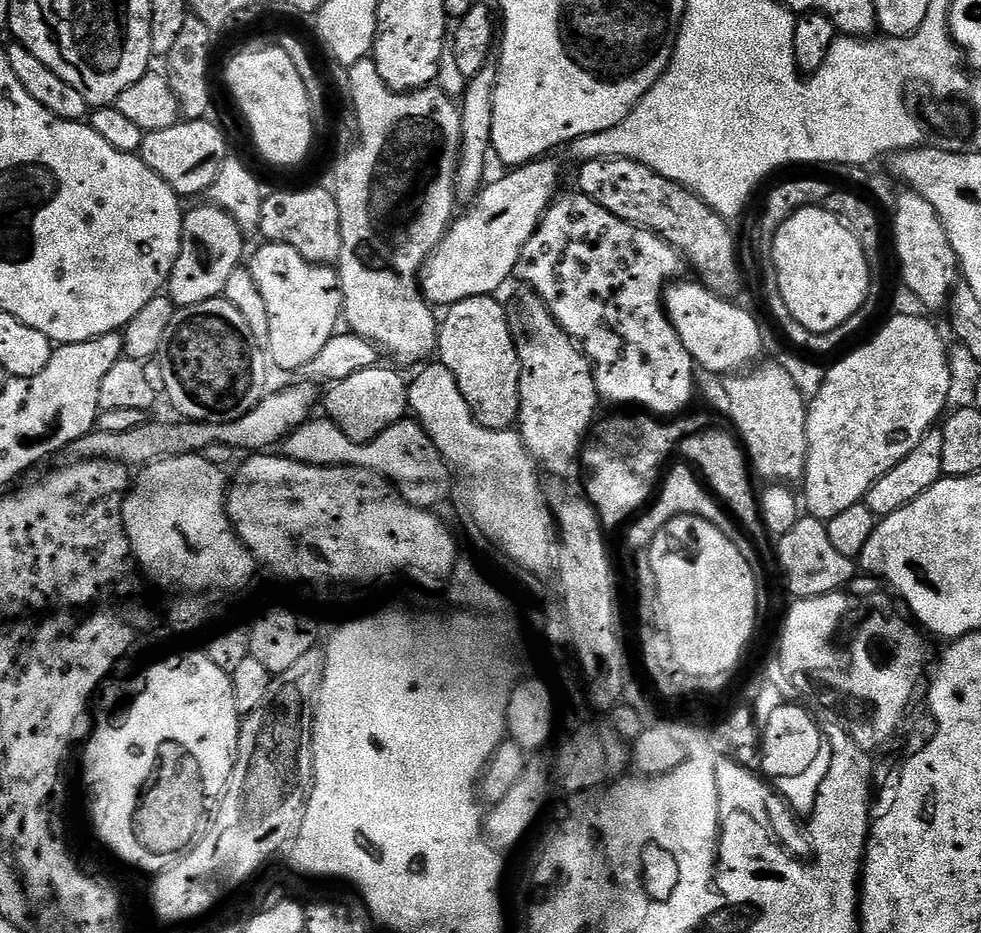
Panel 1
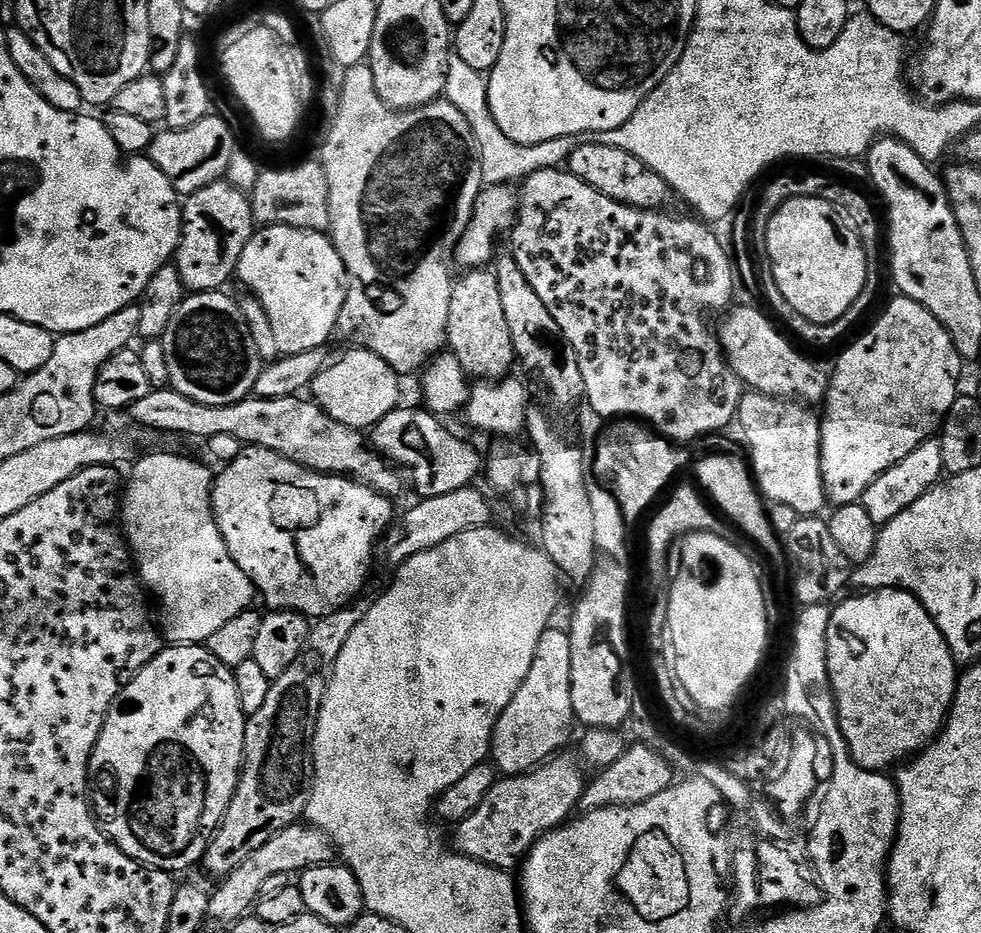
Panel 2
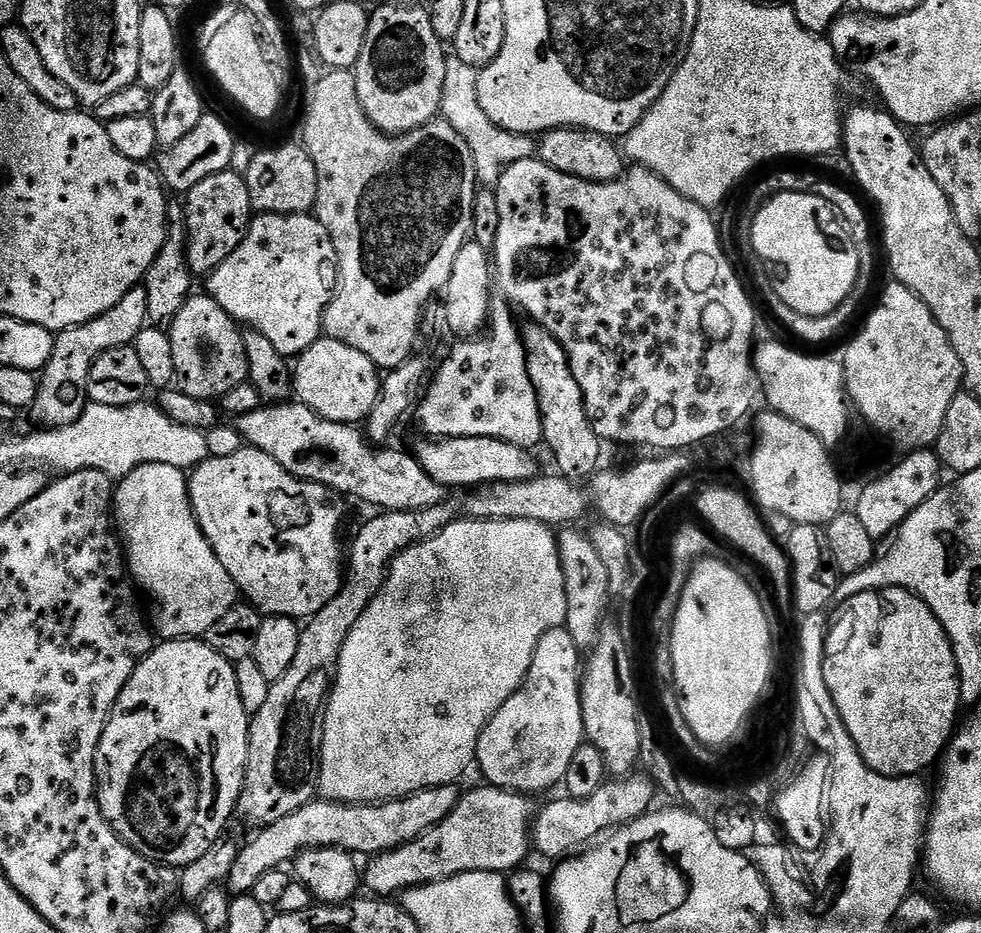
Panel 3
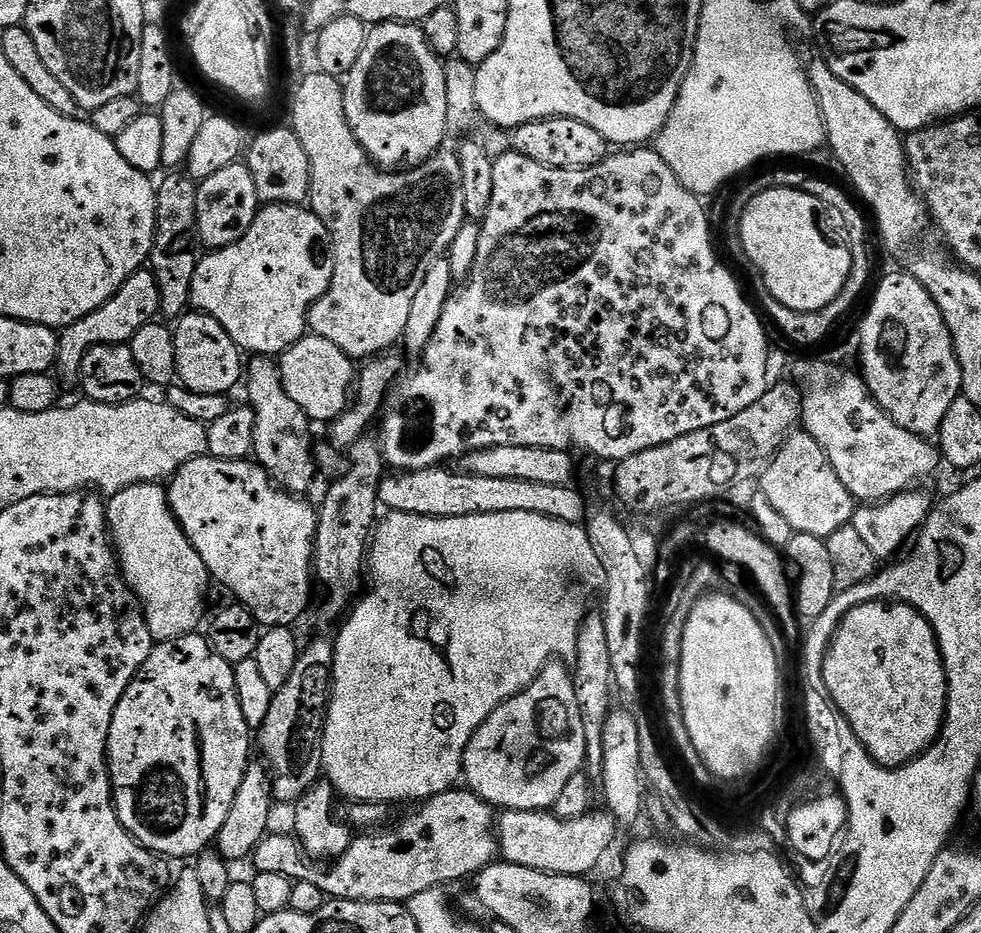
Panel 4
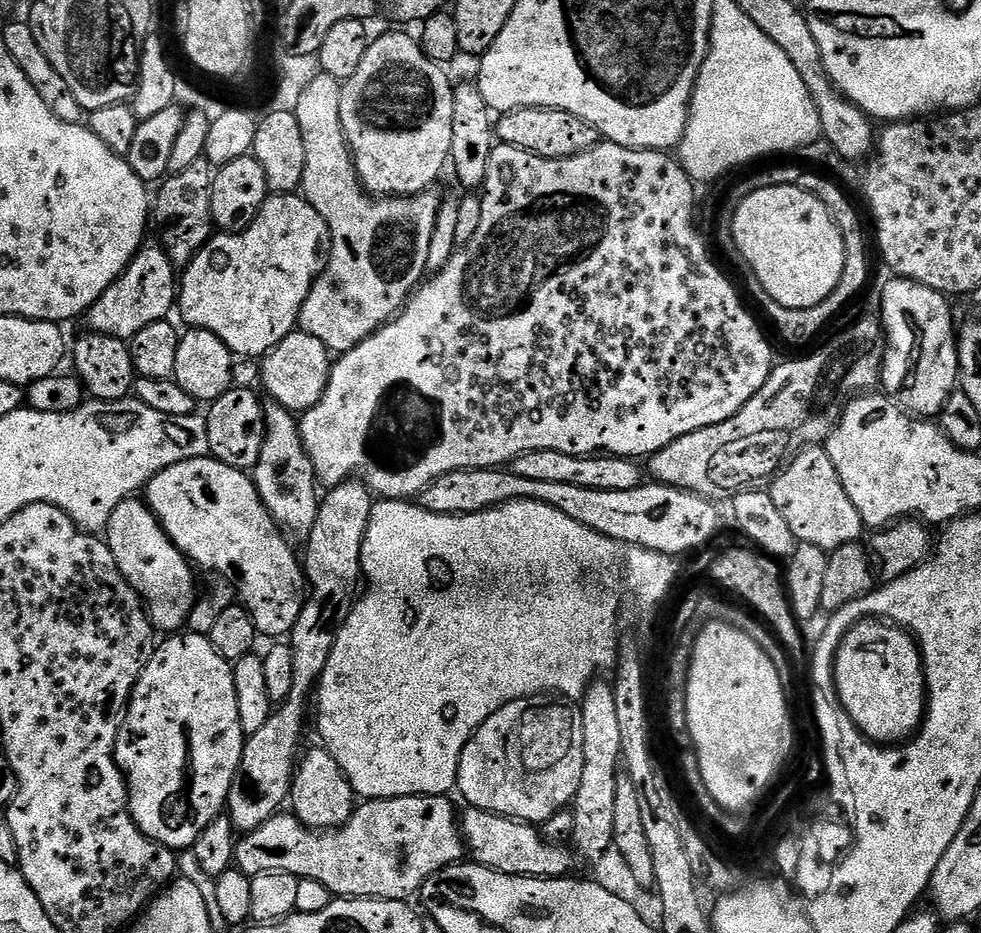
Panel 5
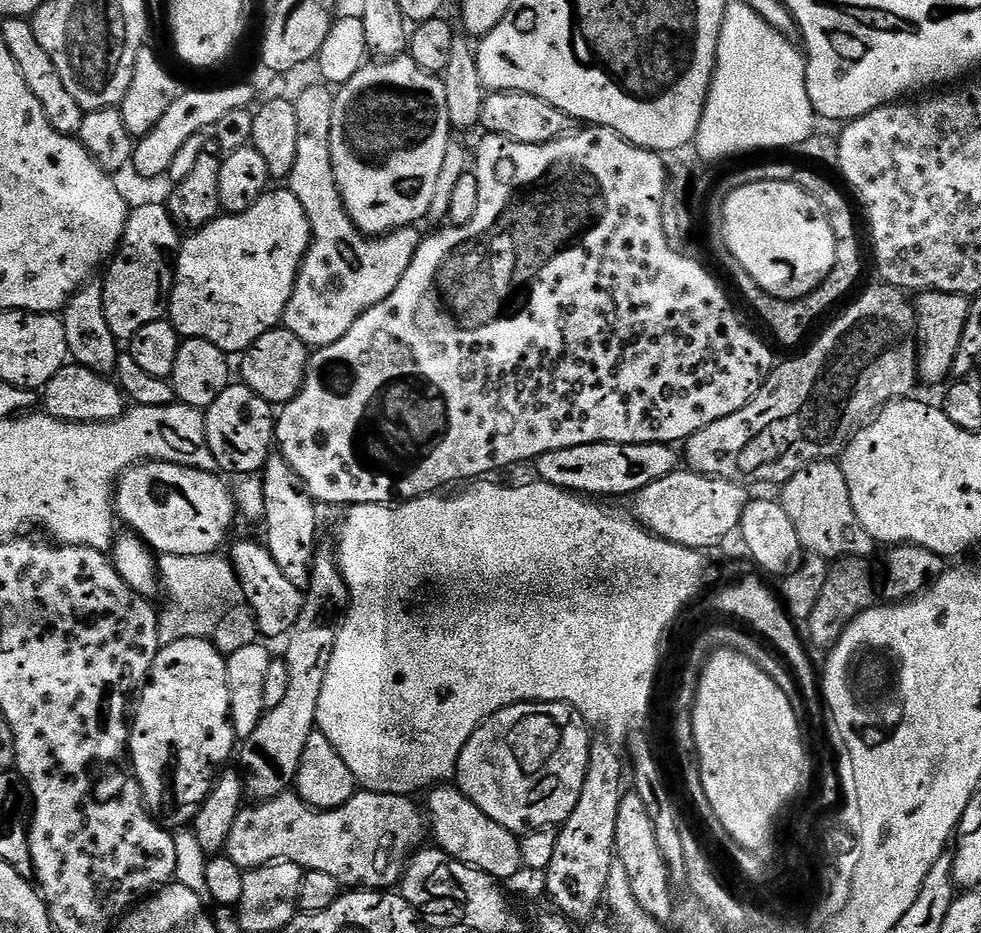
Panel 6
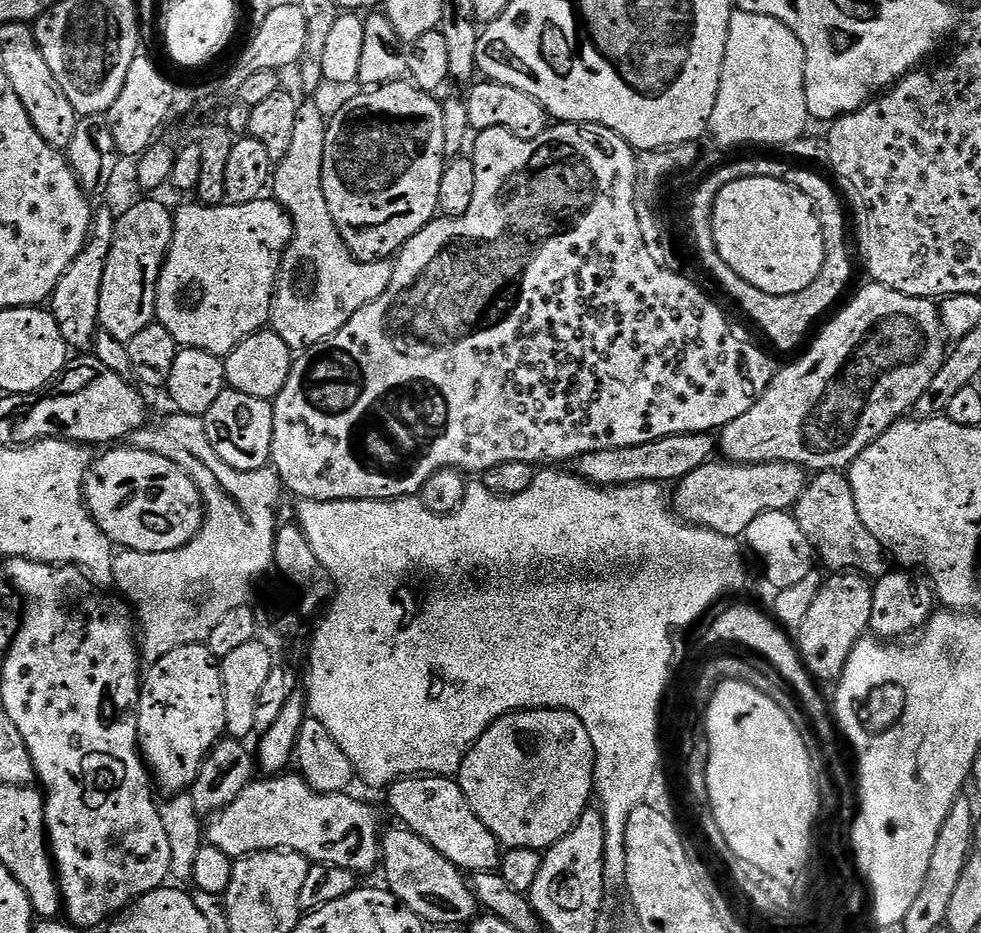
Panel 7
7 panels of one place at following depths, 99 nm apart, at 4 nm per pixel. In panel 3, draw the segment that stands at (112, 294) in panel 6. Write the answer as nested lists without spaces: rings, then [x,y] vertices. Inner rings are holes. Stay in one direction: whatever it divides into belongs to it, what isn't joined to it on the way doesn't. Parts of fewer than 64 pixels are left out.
[[[137,286],[130,290],[130,294],[126,294],[126,298],[122,298],[122,302],[118,302],[118,306],[106,310],[106,314],[82,326],[74,326],[59,333],[56,336],[52,360],[44,367],[39,377],[38,398],[30,409],[30,415],[40,423],[37,425],[44,428],[61,428],[70,426],[70,422],[77,420],[90,403],[88,383],[94,362],[106,350],[114,350],[127,344],[135,345],[138,334],[148,323],[146,290],[142,286]]]

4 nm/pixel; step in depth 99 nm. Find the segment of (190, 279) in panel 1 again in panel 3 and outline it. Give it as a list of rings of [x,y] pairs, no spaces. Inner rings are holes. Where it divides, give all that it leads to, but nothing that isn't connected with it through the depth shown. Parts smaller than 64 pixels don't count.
[[[225,170],[198,182],[186,193],[183,205],[184,227],[188,230],[188,265],[193,277],[207,278],[238,250],[248,234],[254,219],[250,190],[241,173]]]

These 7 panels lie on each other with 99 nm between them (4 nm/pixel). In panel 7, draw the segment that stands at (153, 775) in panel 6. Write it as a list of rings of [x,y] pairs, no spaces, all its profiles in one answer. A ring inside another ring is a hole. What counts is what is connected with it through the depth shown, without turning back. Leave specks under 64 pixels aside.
[[[207,643],[203,644],[187,644],[178,650],[170,650],[170,654],[166,654],[161,660],[155,661],[151,665],[152,668],[143,673],[142,683],[140,686],[140,707],[136,713],[138,718],[138,734],[140,754],[144,758],[144,763],[148,765],[148,771],[154,777],[155,783],[164,794],[184,794],[191,789],[192,784],[198,778],[198,770],[202,766],[202,762],[206,758],[206,754],[216,745],[217,742],[225,735],[226,732],[226,698],[224,697],[224,683],[220,677],[220,666],[217,657],[213,656],[211,650],[208,649]]]

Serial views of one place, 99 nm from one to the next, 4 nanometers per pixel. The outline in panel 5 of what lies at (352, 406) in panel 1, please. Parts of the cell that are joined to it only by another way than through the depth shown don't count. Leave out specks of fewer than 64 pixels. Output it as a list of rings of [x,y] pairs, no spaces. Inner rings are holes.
[[[299,330],[283,338],[282,342],[274,346],[272,352],[263,357],[260,368],[260,380],[266,391],[272,395],[271,399],[287,408],[293,414],[303,414],[313,408],[322,398],[327,388],[328,379],[334,369],[333,357],[328,348],[318,342],[310,334]]]

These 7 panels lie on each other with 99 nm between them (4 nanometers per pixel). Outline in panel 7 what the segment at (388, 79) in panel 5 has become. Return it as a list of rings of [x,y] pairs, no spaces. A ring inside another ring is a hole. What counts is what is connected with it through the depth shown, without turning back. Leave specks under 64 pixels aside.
[[[411,82],[381,84],[360,91],[364,92],[350,97],[333,116],[331,113],[328,120],[326,150],[322,158],[322,190],[326,194],[326,206],[330,206],[334,226],[338,226],[338,230],[342,234],[342,240],[346,242],[350,251],[360,260],[388,260],[393,254],[399,253],[406,241],[414,238],[414,234],[418,234],[430,221],[437,219],[438,186],[442,186],[442,174],[446,163],[444,155],[446,130],[442,126],[442,103],[433,93],[424,92]]]

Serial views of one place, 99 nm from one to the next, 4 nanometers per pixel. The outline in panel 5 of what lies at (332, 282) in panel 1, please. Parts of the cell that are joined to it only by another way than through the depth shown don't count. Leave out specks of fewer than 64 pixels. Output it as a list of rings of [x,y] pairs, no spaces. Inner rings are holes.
[[[269,195],[245,232],[213,235],[206,247],[183,269],[178,284],[178,313],[188,328],[208,328],[222,338],[233,355],[261,359],[297,329],[301,308],[313,282],[327,271],[330,248],[325,219],[303,195]]]

